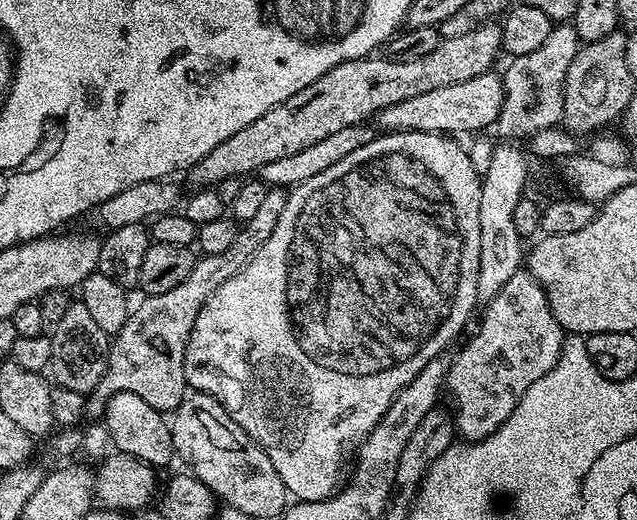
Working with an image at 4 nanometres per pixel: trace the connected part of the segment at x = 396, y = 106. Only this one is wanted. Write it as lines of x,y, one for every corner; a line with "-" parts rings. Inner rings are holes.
489,71
482,75
474,75
474,79
466,79
463,83
450,83
450,87
437,87
435,91
426,91
423,95
414,95
414,99
402,99
402,103
394,103
390,107
386,107
381,113
376,114
374,118
374,125
377,130
384,133
443,133
445,135
460,135
456,133
472,133
475,129
484,129
487,127
495,126
498,115
502,109
502,103
504,102
504,83
499,76
495,77
495,72

